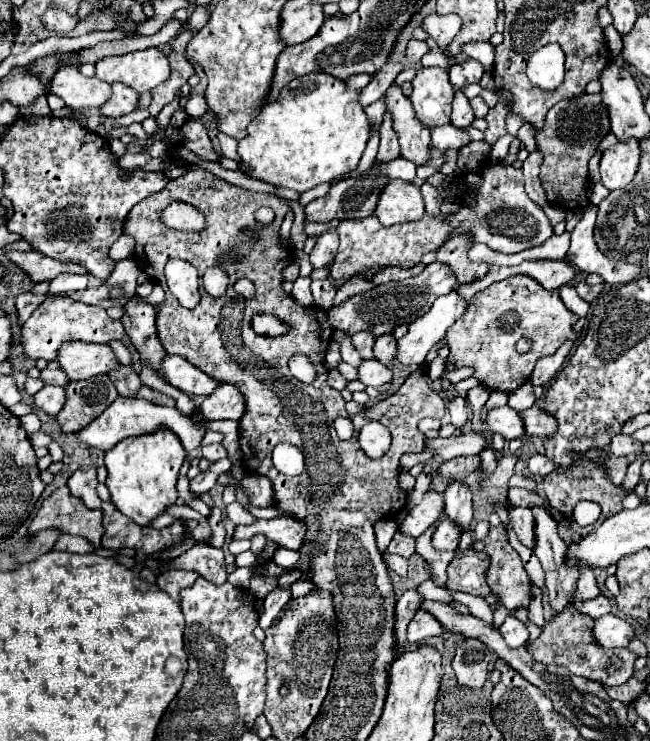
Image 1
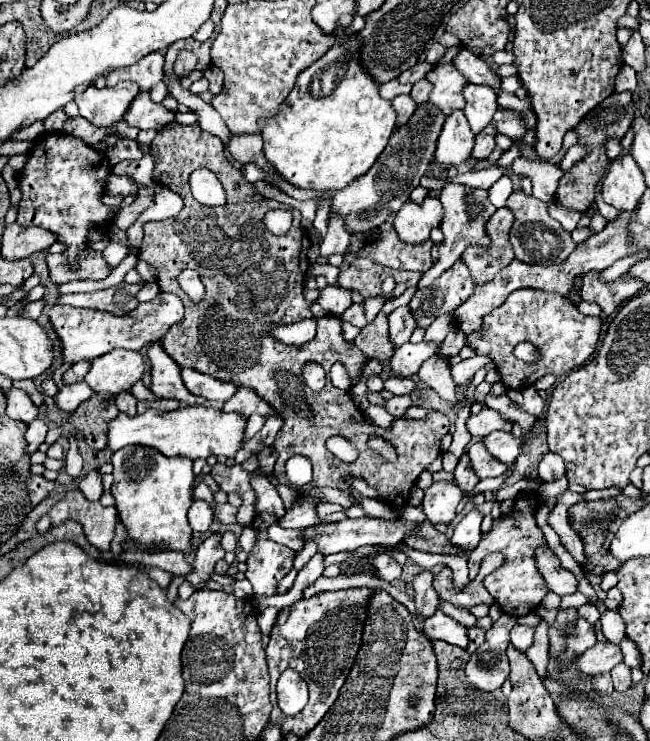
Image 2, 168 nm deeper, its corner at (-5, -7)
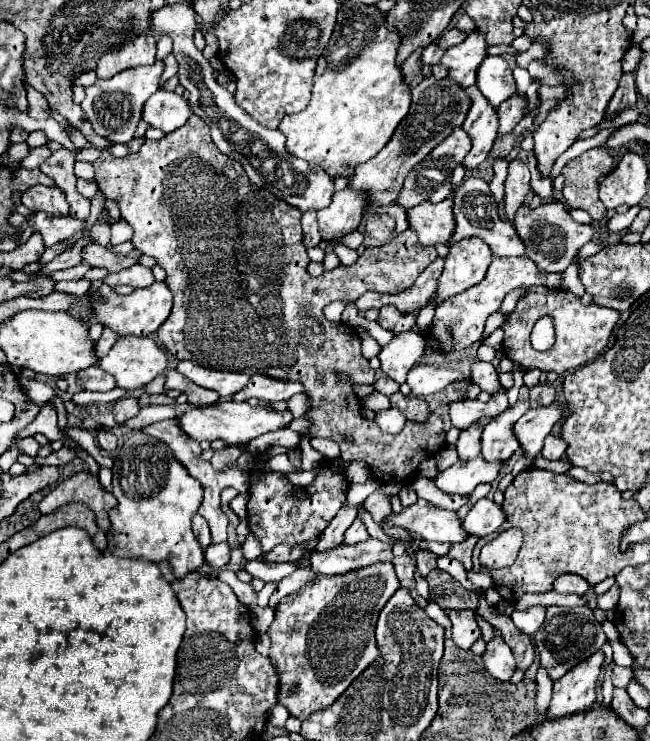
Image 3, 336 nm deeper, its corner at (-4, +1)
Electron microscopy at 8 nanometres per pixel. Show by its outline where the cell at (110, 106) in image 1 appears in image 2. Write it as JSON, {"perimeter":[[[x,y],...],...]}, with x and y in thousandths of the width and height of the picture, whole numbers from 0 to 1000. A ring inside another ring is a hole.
{"perimeter":[[[217,124],[192,154],[192,165],[214,175],[248,175],[254,167],[269,162],[269,151],[257,148],[251,140],[238,140],[229,124]]]}

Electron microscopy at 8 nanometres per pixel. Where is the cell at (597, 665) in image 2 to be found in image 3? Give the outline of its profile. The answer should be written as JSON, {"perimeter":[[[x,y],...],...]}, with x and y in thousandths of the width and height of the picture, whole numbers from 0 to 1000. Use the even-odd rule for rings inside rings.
{"perimeter":[[[920,877],[855,918],[843,969],[865,969],[911,955],[917,947],[917,918],[926,896],[929,880]]]}

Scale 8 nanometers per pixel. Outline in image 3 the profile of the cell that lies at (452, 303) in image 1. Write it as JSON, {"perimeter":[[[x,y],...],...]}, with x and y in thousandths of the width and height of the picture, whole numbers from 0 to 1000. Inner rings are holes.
{"perimeter":[[[631,445],[631,448],[618,448],[615,453],[606,453],[582,478],[588,502],[603,513],[609,513],[612,518],[618,518],[631,497],[643,491],[652,467],[655,459],[646,448]]]}

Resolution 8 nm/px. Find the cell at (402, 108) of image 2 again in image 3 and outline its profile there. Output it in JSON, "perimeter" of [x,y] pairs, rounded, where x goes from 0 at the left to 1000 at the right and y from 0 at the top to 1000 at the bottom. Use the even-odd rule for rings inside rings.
{"perimeter":[[[643,65],[643,67],[618,86],[618,100],[622,100],[622,108],[628,111],[631,119],[640,116],[640,113],[649,108],[649,97],[646,97],[646,92],[649,92],[649,86],[646,86],[646,70],[649,70],[649,65]]]}

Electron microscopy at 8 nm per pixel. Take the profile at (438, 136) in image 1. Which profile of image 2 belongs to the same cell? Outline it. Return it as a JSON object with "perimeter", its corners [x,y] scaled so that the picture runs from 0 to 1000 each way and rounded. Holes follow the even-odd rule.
{"perimeter":[[[752,167],[752,173],[746,173],[734,186],[731,186],[731,200],[728,200],[728,213],[749,213],[758,202],[762,202],[762,184],[765,184],[765,175],[762,170]]]}

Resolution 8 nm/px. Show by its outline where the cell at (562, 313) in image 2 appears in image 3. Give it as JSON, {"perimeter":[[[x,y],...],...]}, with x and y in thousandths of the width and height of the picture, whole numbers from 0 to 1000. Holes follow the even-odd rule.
{"perimeter":[[[840,386],[812,389],[812,394],[806,399],[800,399],[800,405],[794,408],[791,421],[785,421],[775,432],[775,437],[769,440],[775,448],[772,472],[791,491],[800,491],[806,499],[828,497],[834,502],[871,505],[871,502],[886,499],[889,494],[898,494],[902,489],[914,486],[932,470],[942,443],[951,435],[951,426],[954,424],[942,416],[926,416],[917,410],[895,413],[892,402],[868,389],[858,389],[858,391],[846,391]],[[837,424],[846,424],[852,429],[855,462],[846,472],[828,475],[815,464],[815,448],[818,448],[822,435]]]}

